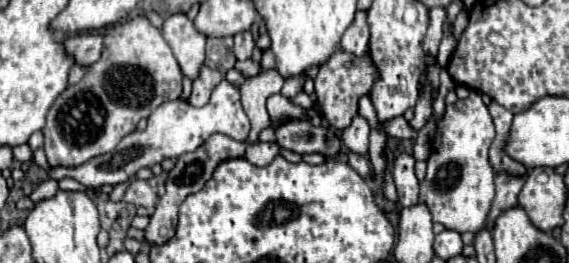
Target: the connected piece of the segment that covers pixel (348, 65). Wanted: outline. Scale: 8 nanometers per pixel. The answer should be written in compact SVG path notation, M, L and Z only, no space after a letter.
M336 51L318 71L318 77L314 79L316 83L316 97L322 105L322 113L326 121L334 129L346 129L350 125L350 119L358 113L358 97L370 93L370 87L374 83L376 71L374 65L370 63L370 57L354 57L344 51Z

